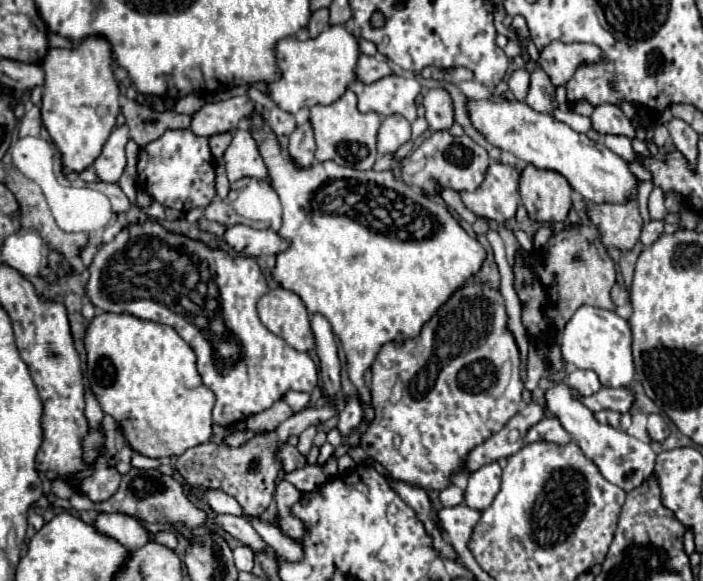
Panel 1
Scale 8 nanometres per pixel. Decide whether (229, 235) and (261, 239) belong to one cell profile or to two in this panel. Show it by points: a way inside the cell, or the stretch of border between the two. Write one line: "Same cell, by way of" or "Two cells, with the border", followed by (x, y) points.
Same cell, by way of (240, 232)

